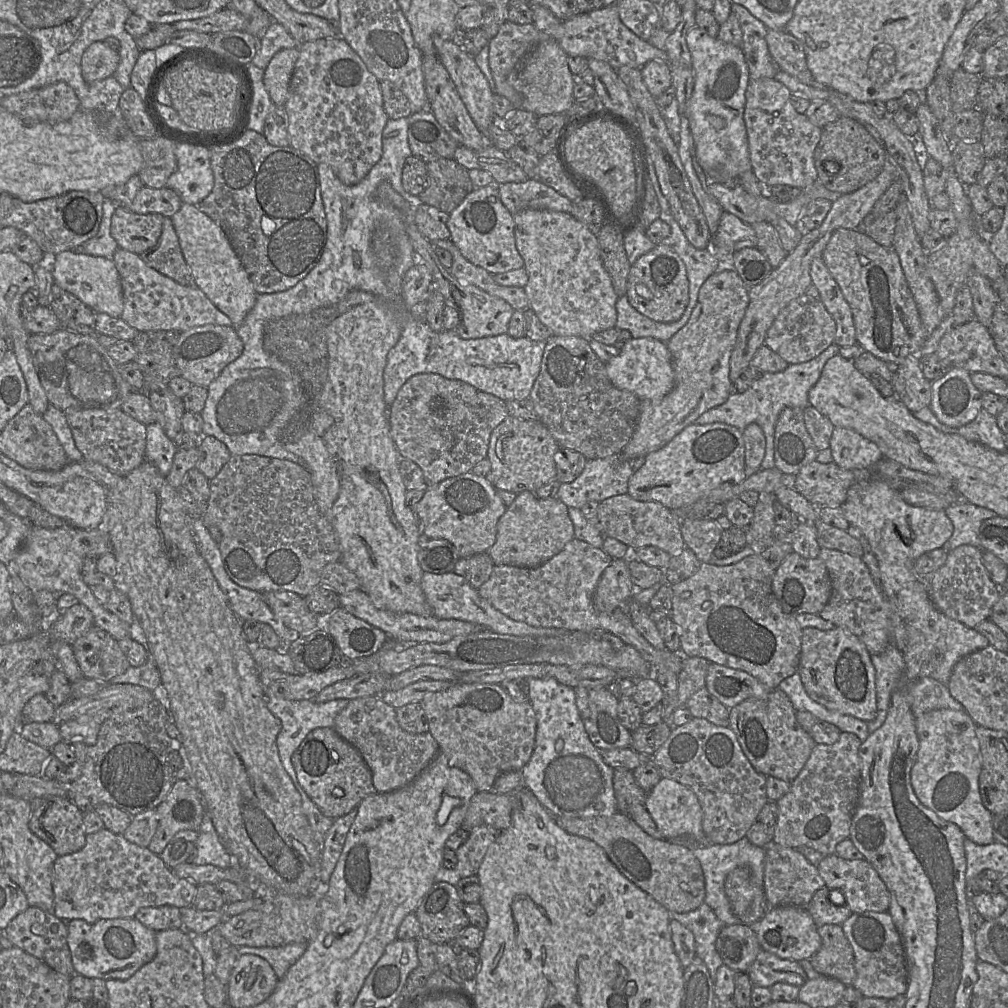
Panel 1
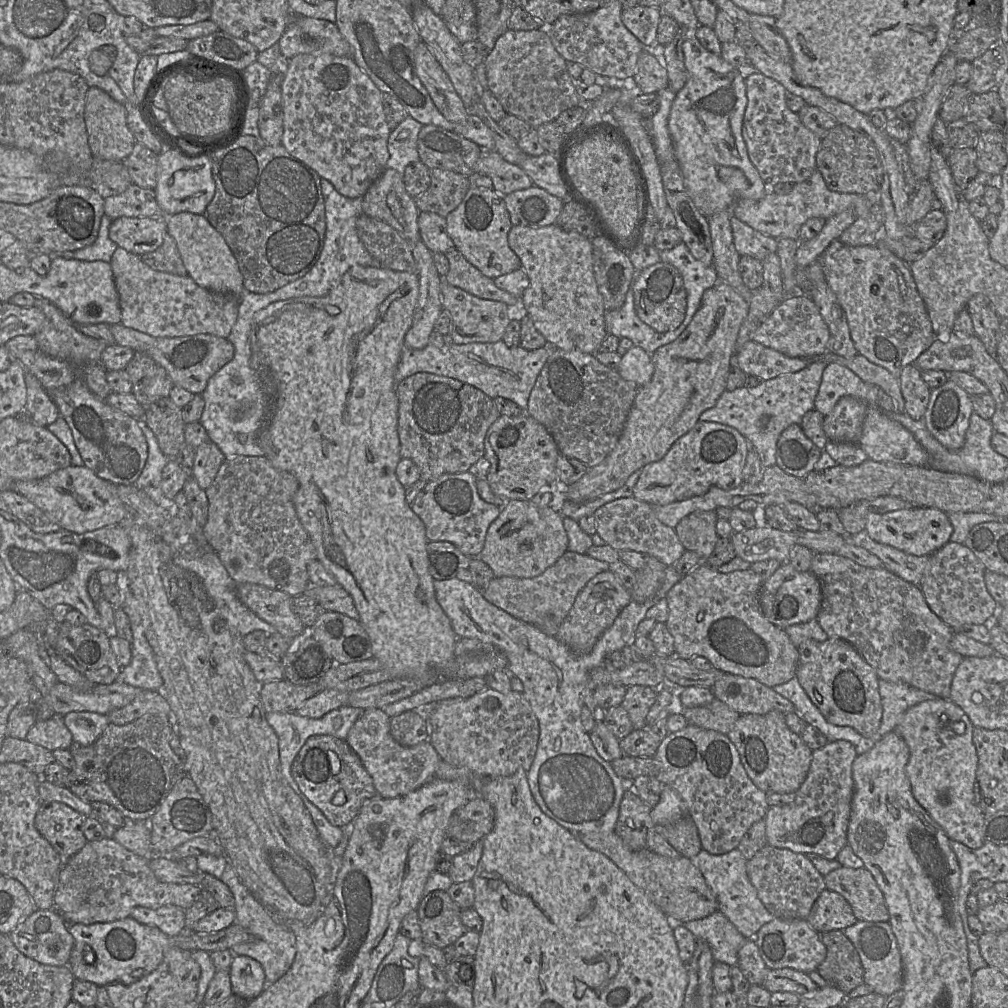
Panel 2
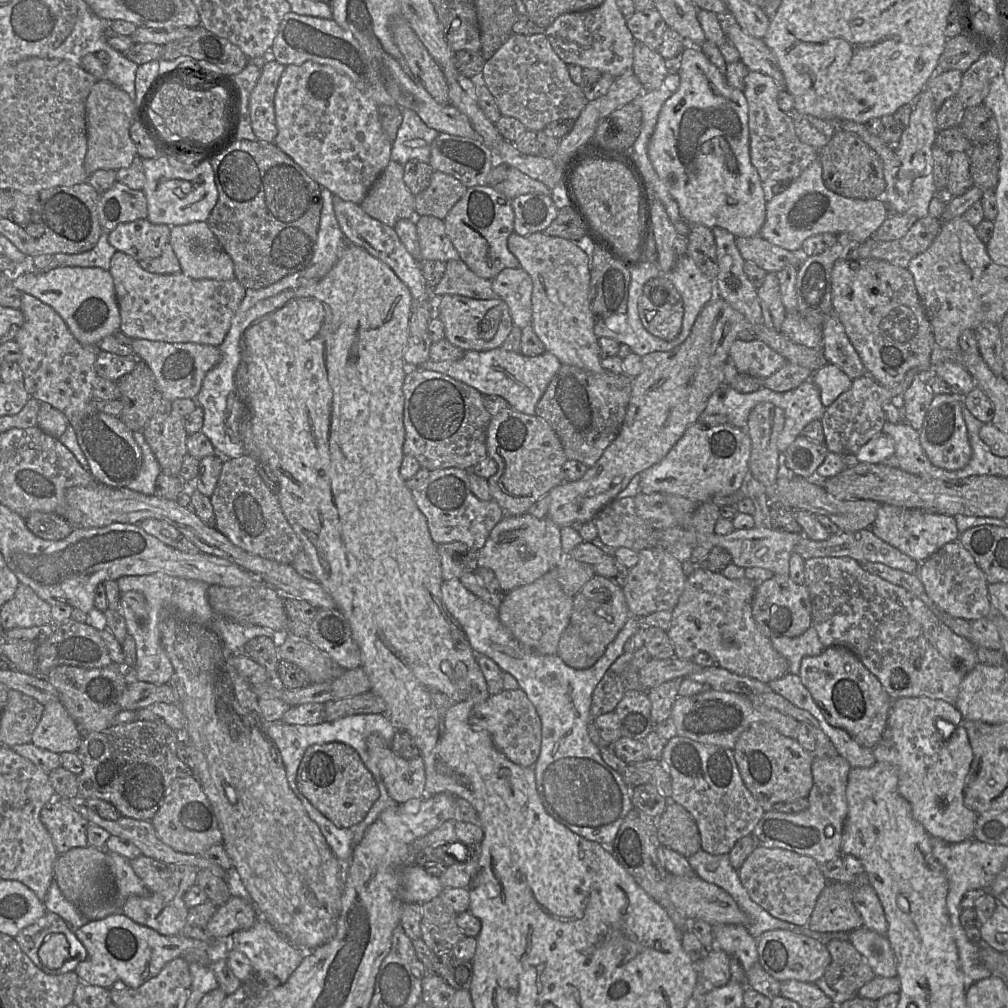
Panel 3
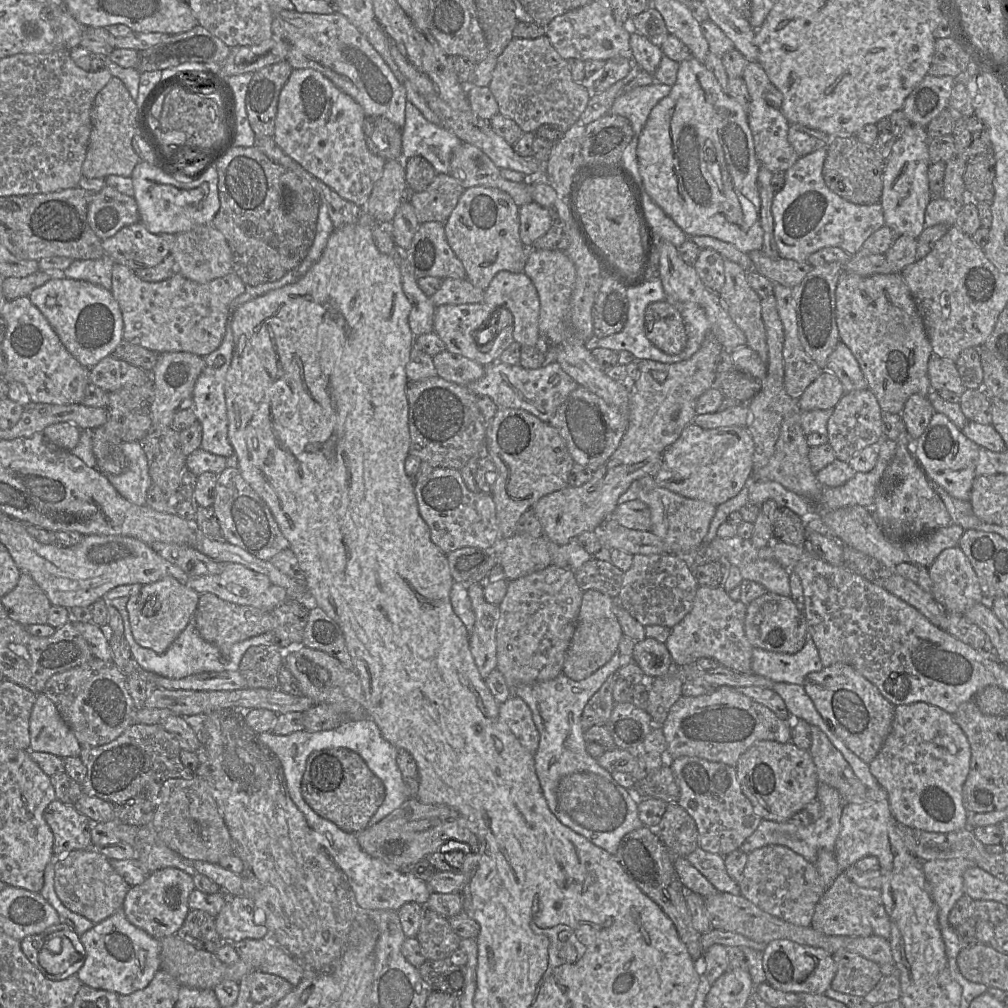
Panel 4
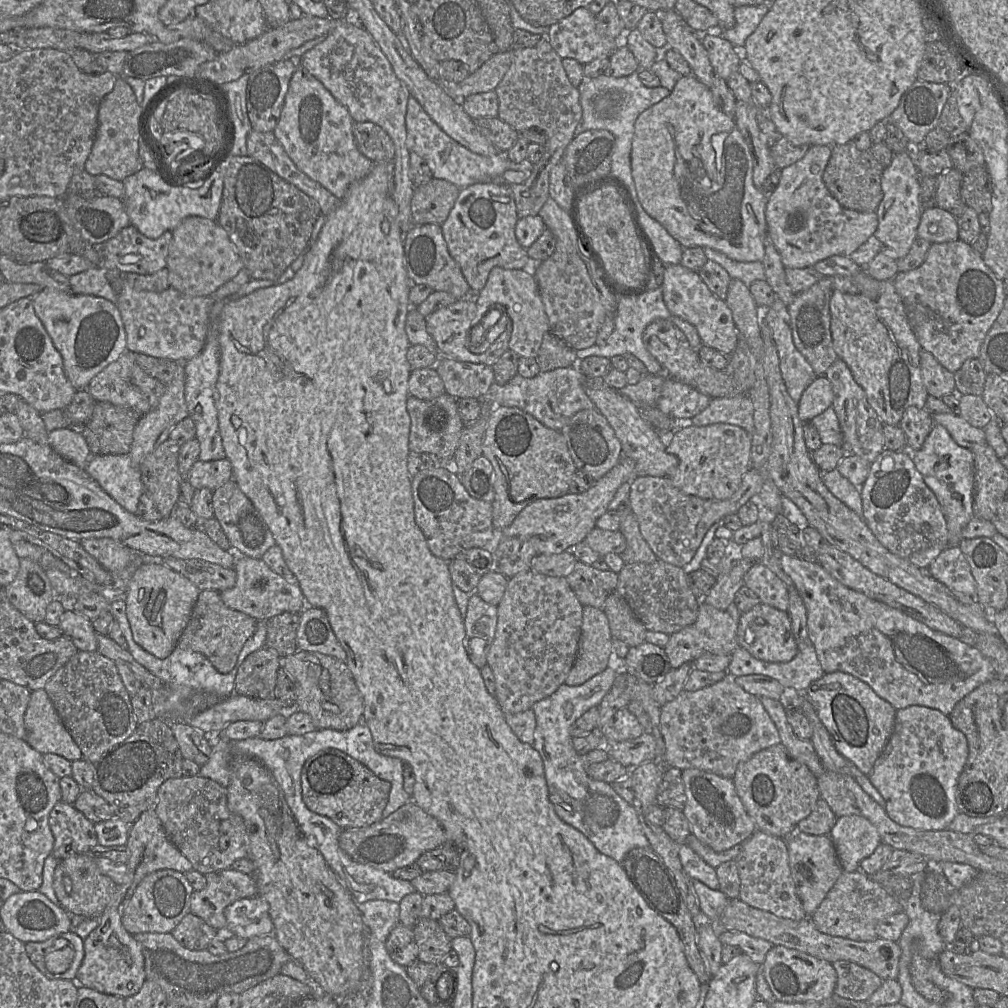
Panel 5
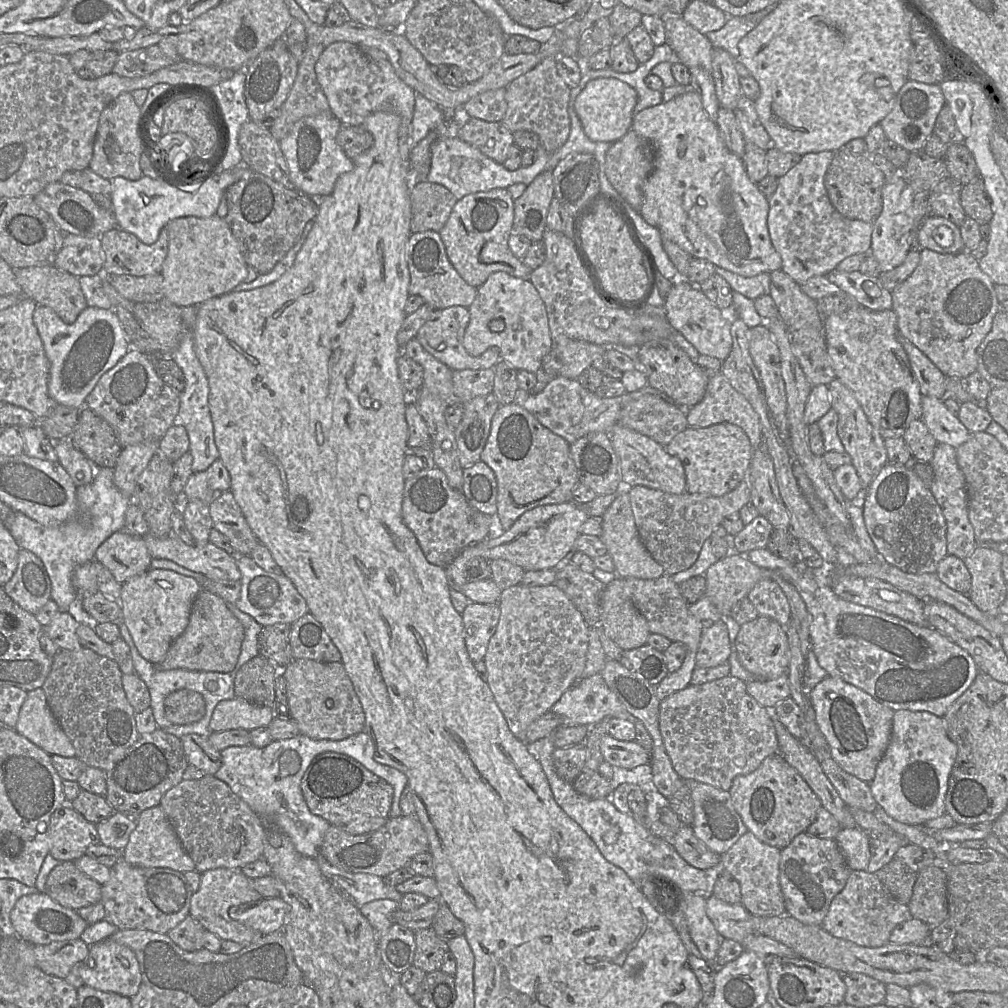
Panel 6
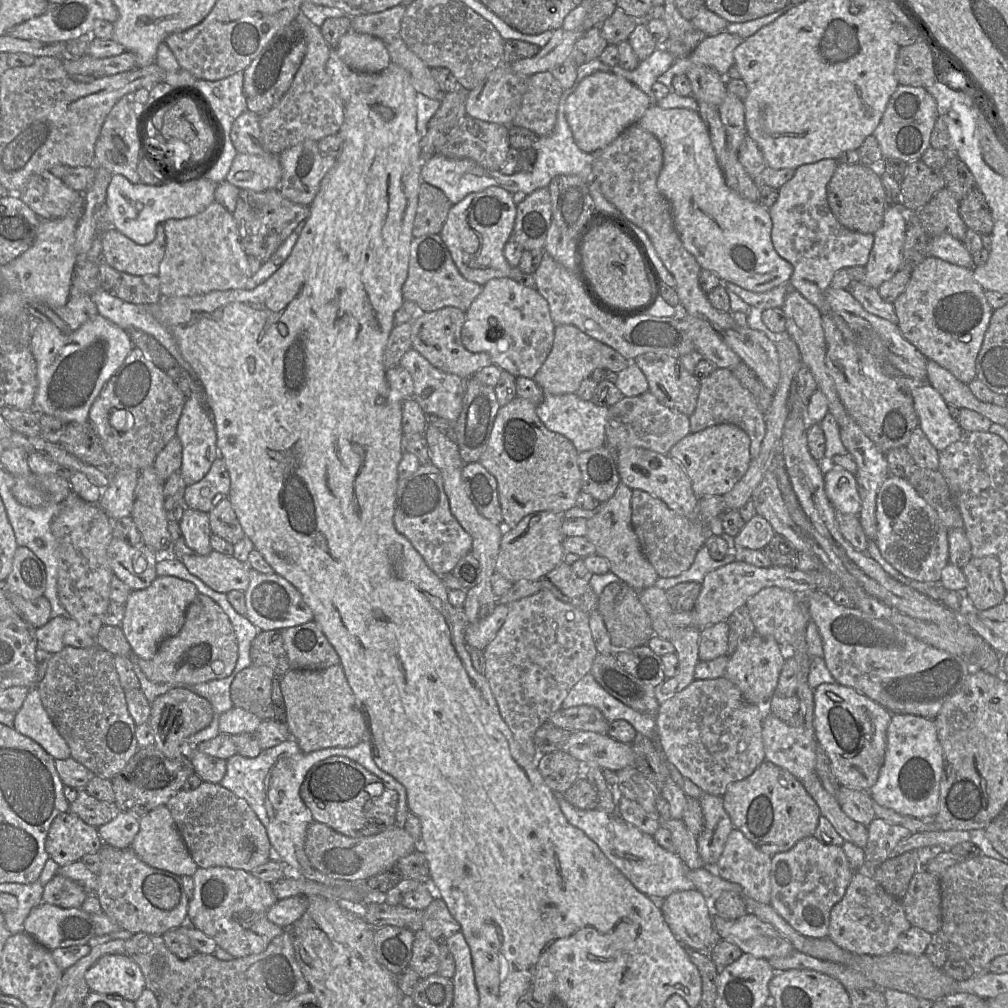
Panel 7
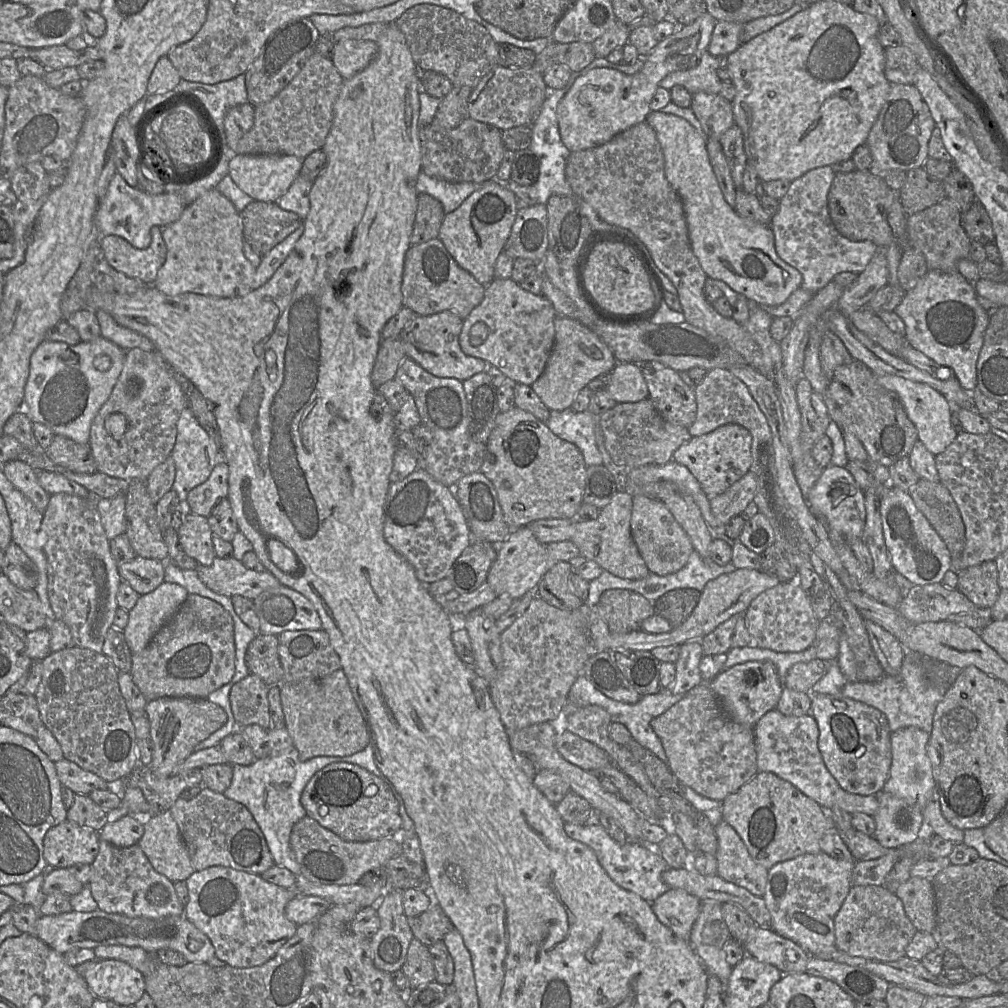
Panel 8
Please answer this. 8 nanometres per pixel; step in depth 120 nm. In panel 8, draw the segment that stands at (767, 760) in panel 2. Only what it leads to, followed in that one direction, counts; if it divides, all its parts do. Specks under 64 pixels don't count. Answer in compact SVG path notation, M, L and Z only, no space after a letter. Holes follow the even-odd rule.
M758 772L750 781L720 803L720 819L727 822L741 837L752 859L770 869L775 864L803 854L821 850L821 839L829 826L834 825L830 812L823 809L790 782L771 772Z

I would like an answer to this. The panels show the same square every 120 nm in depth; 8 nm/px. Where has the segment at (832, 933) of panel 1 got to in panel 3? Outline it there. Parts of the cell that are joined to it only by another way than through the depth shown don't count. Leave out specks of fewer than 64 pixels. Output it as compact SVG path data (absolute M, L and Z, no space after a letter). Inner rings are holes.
M833 939L826 946L831 955L831 962L823 978L834 991L856 995L861 987L876 977L866 959L848 940Z

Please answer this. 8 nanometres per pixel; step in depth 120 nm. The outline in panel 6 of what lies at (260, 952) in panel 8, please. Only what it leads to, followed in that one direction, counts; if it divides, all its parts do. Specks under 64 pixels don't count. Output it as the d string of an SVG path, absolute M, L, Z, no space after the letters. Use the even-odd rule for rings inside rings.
M228 868L207 870L201 873L199 889L192 894L190 915L200 922L205 930L214 933L221 940L231 940L246 946L264 935L231 919L228 911L232 906L257 902L262 898L253 887L252 879L243 874L241 870Z

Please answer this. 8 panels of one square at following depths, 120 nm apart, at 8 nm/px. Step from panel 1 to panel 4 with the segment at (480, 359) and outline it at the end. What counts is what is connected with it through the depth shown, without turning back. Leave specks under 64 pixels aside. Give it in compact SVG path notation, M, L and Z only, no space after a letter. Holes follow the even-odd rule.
M500 361L484 367L483 377L467 386L475 395L490 397L499 408L525 410L546 423L549 423L559 406L579 386L556 361L547 361L537 369L525 369L520 364L512 366Z

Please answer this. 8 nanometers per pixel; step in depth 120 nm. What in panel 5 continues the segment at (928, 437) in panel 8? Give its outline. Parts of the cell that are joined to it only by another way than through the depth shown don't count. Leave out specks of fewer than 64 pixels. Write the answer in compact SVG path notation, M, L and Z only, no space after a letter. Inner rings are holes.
M935 413L932 420L945 427L952 439L962 447L970 449L976 444L987 443L983 429L970 425L957 413Z

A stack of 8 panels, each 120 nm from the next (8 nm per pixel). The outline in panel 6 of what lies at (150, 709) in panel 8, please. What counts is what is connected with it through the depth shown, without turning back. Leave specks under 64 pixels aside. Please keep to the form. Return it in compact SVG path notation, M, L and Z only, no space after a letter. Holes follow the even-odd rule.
M181 689L171 692L165 698L164 711L166 719L172 724L190 724L205 715L205 701L200 693Z

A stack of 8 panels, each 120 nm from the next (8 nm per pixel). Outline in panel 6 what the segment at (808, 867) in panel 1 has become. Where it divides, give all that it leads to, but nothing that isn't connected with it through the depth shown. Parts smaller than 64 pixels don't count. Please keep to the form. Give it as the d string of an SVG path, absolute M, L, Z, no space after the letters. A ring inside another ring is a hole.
M749 830L723 855L721 869L729 872L739 883L741 904L755 916L788 915L779 881L781 849L760 841Z

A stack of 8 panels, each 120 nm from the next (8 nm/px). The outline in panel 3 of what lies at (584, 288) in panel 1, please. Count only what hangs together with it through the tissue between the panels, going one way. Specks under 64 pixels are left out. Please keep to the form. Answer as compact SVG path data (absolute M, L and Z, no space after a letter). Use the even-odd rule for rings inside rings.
M513 232L508 237L507 247L518 260L520 268L532 280L532 327L546 351L555 355L562 364L573 365L594 373L606 371L601 365L599 338L594 333L596 318L590 307L590 270L587 253L573 241L547 236L543 232L528 236L520 236Z

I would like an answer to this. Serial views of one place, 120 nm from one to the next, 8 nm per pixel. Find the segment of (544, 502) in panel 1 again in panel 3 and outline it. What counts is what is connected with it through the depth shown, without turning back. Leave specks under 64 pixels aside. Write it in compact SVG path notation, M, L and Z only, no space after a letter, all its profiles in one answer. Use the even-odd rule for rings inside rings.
M527 512L519 516L505 515L495 525L479 551L478 567L494 571L503 596L517 587L533 583L557 567L564 558L561 527L548 517L539 519Z

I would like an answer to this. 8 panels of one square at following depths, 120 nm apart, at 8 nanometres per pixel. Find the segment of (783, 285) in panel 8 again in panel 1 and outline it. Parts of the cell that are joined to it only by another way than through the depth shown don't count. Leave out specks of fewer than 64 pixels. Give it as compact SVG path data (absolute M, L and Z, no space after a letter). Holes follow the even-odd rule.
M697 26L688 32L686 42L694 71L694 87L687 104L686 117L693 136L697 161L711 182L738 184L741 174L752 170L744 122L745 93L750 76L742 47L713 38Z

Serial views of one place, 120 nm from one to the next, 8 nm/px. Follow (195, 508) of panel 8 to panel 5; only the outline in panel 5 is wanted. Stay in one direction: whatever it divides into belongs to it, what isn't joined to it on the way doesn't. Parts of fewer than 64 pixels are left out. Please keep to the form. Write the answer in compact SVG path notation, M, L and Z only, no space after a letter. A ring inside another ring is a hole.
M228 458L213 461L197 460L185 478L194 489L208 488L214 491L233 478L233 469Z

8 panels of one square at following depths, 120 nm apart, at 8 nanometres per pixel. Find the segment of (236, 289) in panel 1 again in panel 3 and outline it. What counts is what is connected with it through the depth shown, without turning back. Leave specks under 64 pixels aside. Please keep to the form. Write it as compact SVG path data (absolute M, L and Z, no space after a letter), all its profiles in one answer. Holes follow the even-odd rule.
M192 222L171 227L169 243L180 263L181 273L184 275L196 280L226 281L235 279L233 261L208 227L207 222Z

